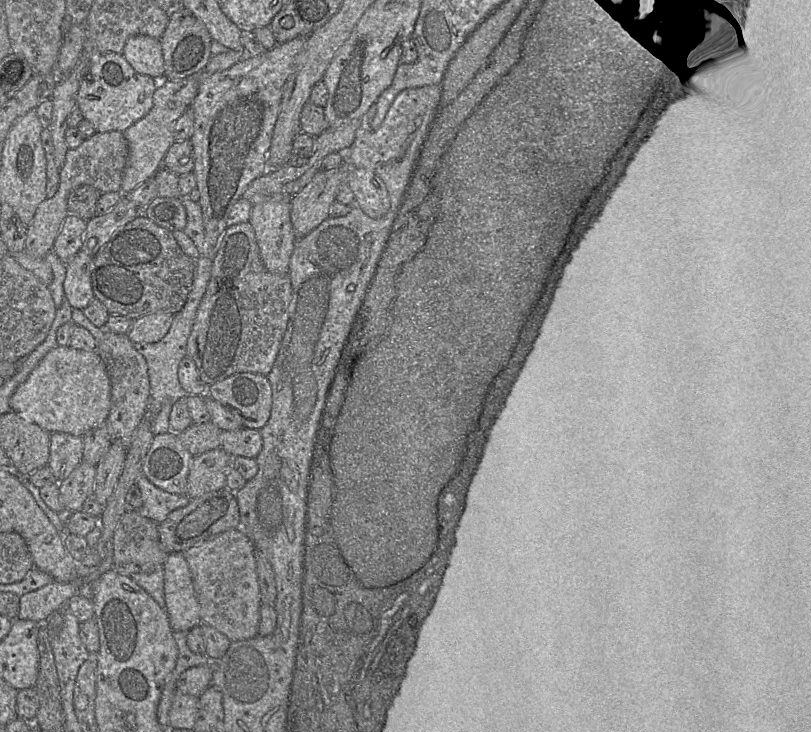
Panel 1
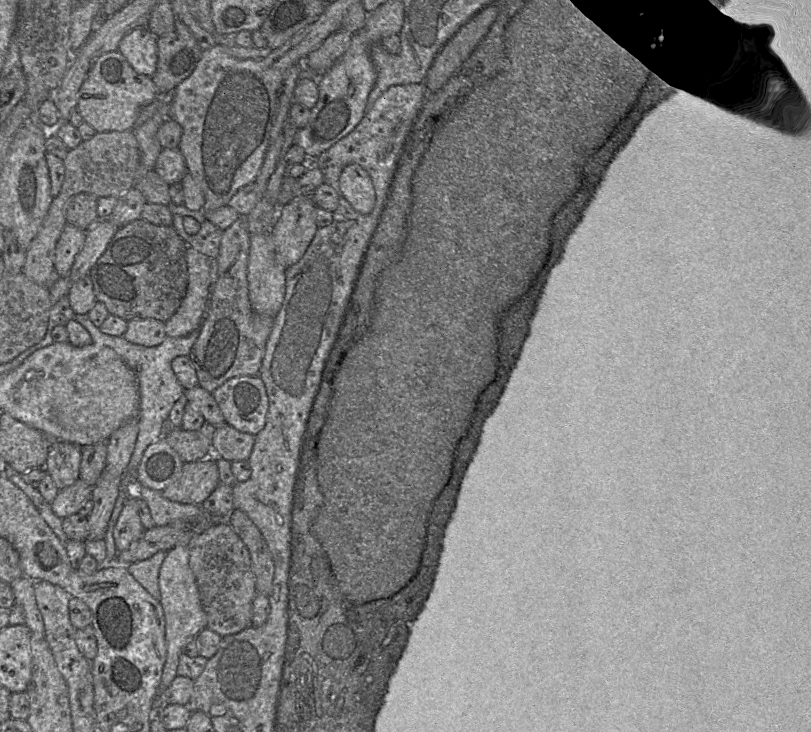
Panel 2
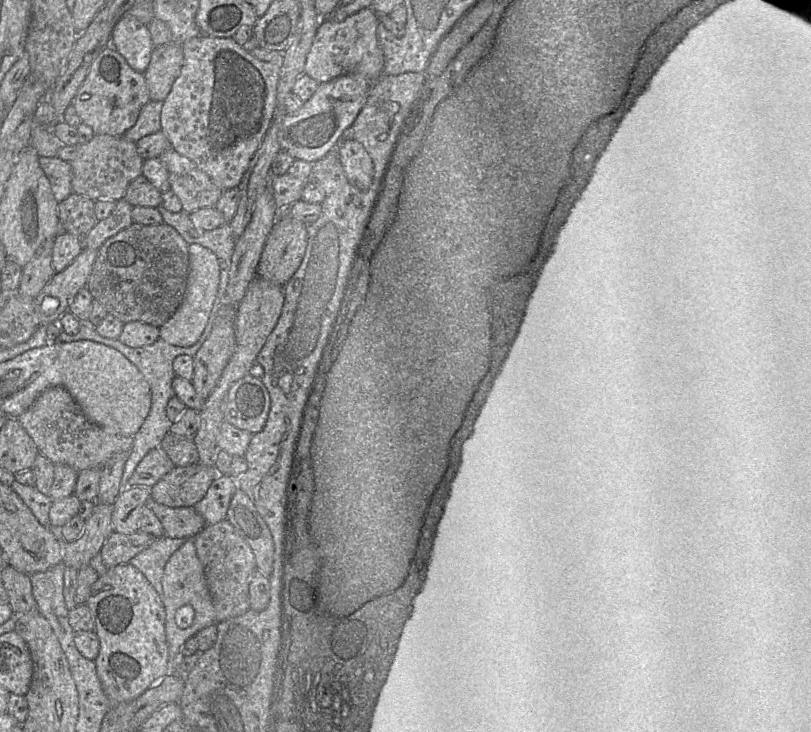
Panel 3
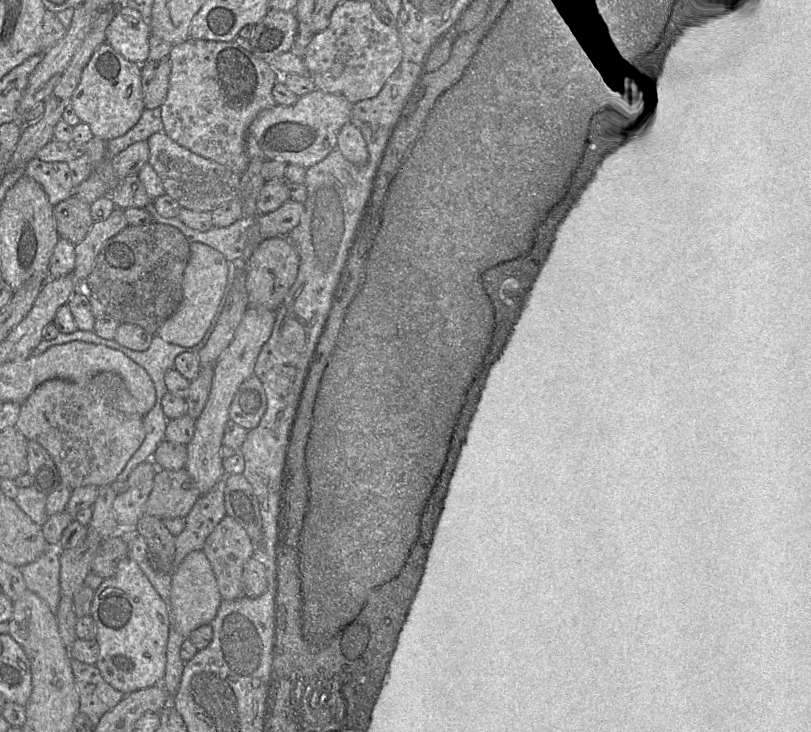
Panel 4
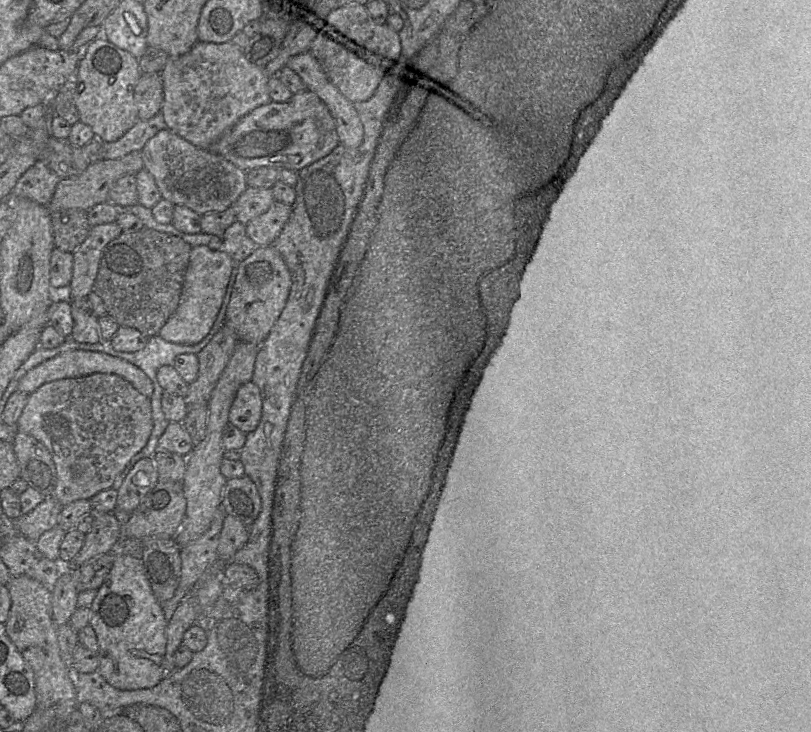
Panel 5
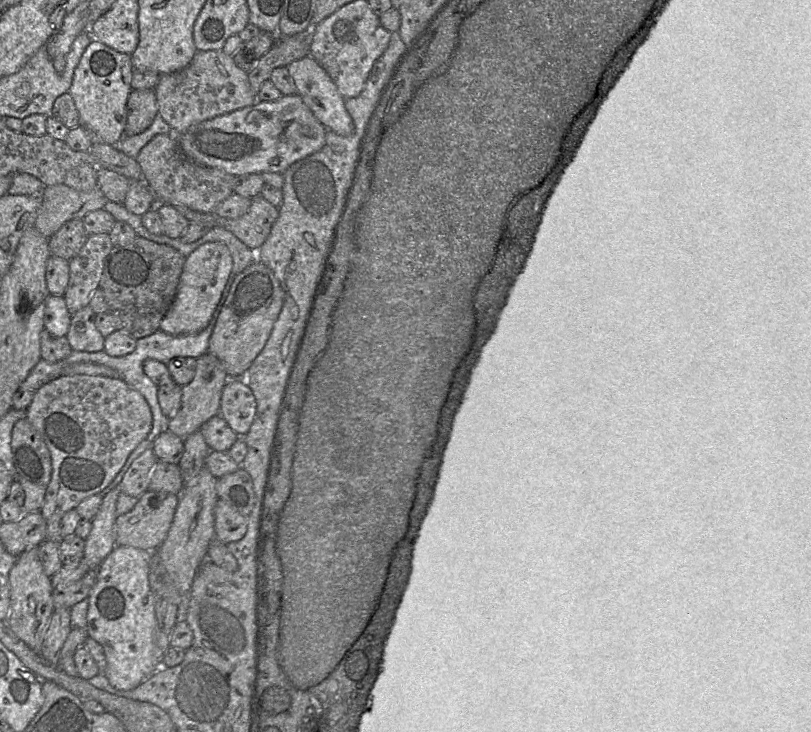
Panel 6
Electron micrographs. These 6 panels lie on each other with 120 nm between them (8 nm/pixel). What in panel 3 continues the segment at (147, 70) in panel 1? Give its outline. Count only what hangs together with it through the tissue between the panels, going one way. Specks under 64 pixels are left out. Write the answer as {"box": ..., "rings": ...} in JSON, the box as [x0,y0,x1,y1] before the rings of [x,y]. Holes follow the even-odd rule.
{"box":[110,15,154,73],"rings":[[[130,15],[115,24],[110,45],[121,54],[132,69],[144,73],[149,66],[154,46],[147,25]]]}

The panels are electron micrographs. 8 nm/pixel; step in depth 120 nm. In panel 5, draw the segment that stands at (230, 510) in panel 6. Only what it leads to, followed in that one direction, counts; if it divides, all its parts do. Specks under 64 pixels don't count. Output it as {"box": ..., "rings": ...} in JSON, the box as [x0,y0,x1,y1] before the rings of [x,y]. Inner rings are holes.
{"box":[218,514,248,564],"rings":[[[226,514],[218,540],[218,559],[226,564],[229,563],[247,540],[248,527],[237,518]]]}

